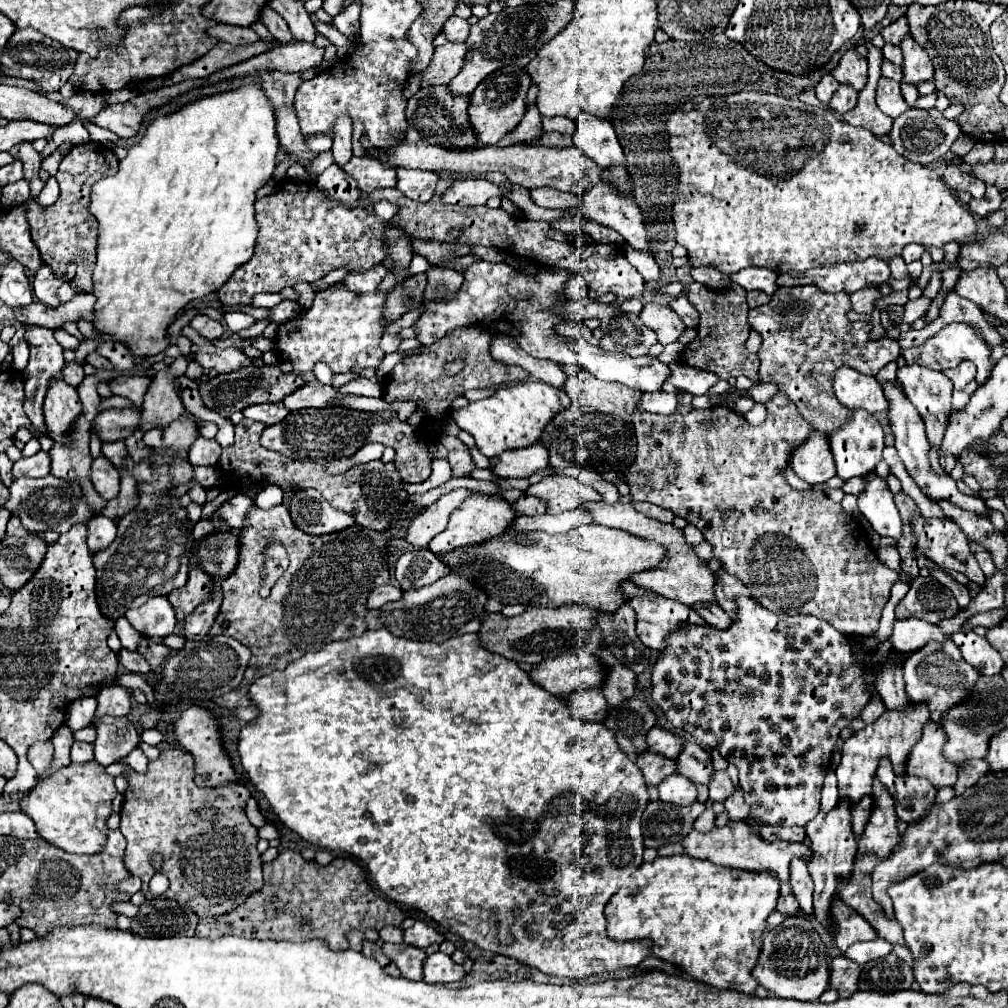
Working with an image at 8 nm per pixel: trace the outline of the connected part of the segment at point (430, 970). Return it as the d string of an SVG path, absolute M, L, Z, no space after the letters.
M432 953L424 959L424 981L426 983L452 983L464 977L462 965L456 965L444 953Z

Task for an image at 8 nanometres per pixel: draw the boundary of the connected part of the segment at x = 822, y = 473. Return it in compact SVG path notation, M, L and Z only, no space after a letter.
M812 431L808 439L792 451L792 471L806 483L824 483L836 475L836 465L828 447L828 439L820 431Z

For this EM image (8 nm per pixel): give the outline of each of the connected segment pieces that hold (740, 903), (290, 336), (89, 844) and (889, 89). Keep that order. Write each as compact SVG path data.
M672 855L642 863L608 901L604 915L612 939L650 939L660 945L656 957L682 965L686 975L752 995L758 985L752 969L760 955L766 917L774 911L778 895L780 879L766 871L718 869L708 859Z
M344 281L316 291L310 309L304 309L294 319L282 323L276 331L276 355L280 363L290 363L296 373L312 371L316 363L326 363L334 373L378 367L384 359L380 339L386 329L384 317L386 293L354 293Z
M50 741L34 743L28 749L28 761L38 773L38 783L20 799L22 813L26 813L34 821L38 835L48 843L68 853L100 853L106 845L106 819L110 815L110 801L116 793L114 777L108 775L96 761L70 763L46 777L44 773L52 767L52 759L54 747Z
M880 77L880 81L878 81L876 103L878 103L880 111L890 115L892 119L902 115L908 109L908 103L904 101L904 97L900 93L900 83L894 79L886 79L886 77Z

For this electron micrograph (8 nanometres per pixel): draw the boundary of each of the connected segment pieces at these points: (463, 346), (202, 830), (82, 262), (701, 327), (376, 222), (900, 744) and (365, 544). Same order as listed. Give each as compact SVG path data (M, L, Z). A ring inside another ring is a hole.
M458 327L458 329L450 331L438 343L434 343L430 347L422 347L422 353L410 355L402 363L398 363L392 371L392 377L386 379L386 383L384 383L382 397L388 403L392 403L392 401L416 401L416 403L424 401L426 411L428 411L428 419L430 421L444 421L448 417L448 413L444 413L444 411L448 411L450 403L456 397L462 397L464 391L528 379L528 373L522 371L520 367L496 363L488 353L488 345L490 345L488 331L478 329L478 327ZM456 359L464 361L464 369L458 375L448 375L446 365Z
M164 749L158 759L148 761L146 773L128 769L124 771L124 777L128 781L120 811L120 831L128 841L124 867L130 875L142 879L142 893L146 899L152 897L148 893L152 875L162 873L170 881L164 897L190 907L204 919L232 911L244 903L252 891L258 891L264 885L262 859L256 851L258 831L244 813L250 791L242 783L198 787L194 783L194 757L184 749ZM202 805L216 807L220 819L216 823L198 819L194 811ZM154 855L164 859L158 869L152 865Z
M92 141L74 145L72 151L68 151L68 155L64 155L64 159L60 161L56 173L60 185L58 201L50 207L42 207L34 201L24 203L32 241L36 243L42 261L54 271L56 277L66 275L68 265L76 263L78 271L70 283L80 293L92 291L92 269L96 263L96 249L98 249L98 221L94 215L90 215L88 209L90 191L98 179L114 175L116 171L118 171L118 159L108 147Z
M690 283L690 287L684 291L688 301L696 307L700 313L700 323L698 323L698 335L692 343L688 343L680 355L680 361L684 365L702 369L702 371L712 371L720 379L730 379L730 377L740 377L746 375L748 379L756 381L758 379L758 357L748 353L746 349L746 339L750 333L748 327L748 303L746 303L746 291L740 285L730 283L724 289L708 289L702 283Z
M288 179L282 181L270 197L256 201L258 241L254 255L218 289L222 307L250 305L254 293L278 293L298 281L314 283L328 271L342 265L350 267L350 271L362 271L382 263L386 251L380 235L384 233L386 221L374 217L374 213L366 209L332 203L320 189L304 187L314 185ZM264 247L272 255L264 255Z
M908 701L908 707L904 707L900 711L886 711L874 723L868 723L864 729L854 731L844 741L842 761L840 761L838 769L836 769L840 795L846 795L852 803L854 801L860 801L864 795L870 795L872 775L876 773L878 761L882 757L888 757L892 761L892 765L894 765L894 771L896 773L902 773L910 749L920 741L924 723L930 721L928 715L930 713L928 713L928 707L924 707L924 703L912 703L912 701Z
M284 505L272 509L252 507L246 517L246 527L240 531L238 567L222 583L224 601L210 629L210 635L224 633L236 637L252 651L252 659L240 687L214 699L218 707L242 721L252 721L258 711L248 697L248 687L256 677L268 675L274 669L284 669L306 651L316 651L326 643L362 635L366 631L366 597L374 587L390 581L388 543L392 537L400 535L402 531L398 529L376 533L358 527L348 527L328 535L308 535L292 525L290 513ZM272 541L282 543L290 557L290 565L274 583L270 595L260 597L260 567L264 565L264 551Z

